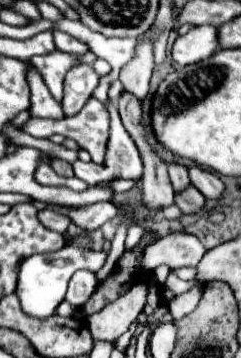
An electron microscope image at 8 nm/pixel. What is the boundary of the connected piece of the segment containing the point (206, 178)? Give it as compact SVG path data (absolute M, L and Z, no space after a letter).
M201 167L188 168L191 183L196 187L207 199L217 201L219 197L223 197L225 193L225 185L221 183L221 179L217 179L217 175L213 175L211 171L205 171Z

